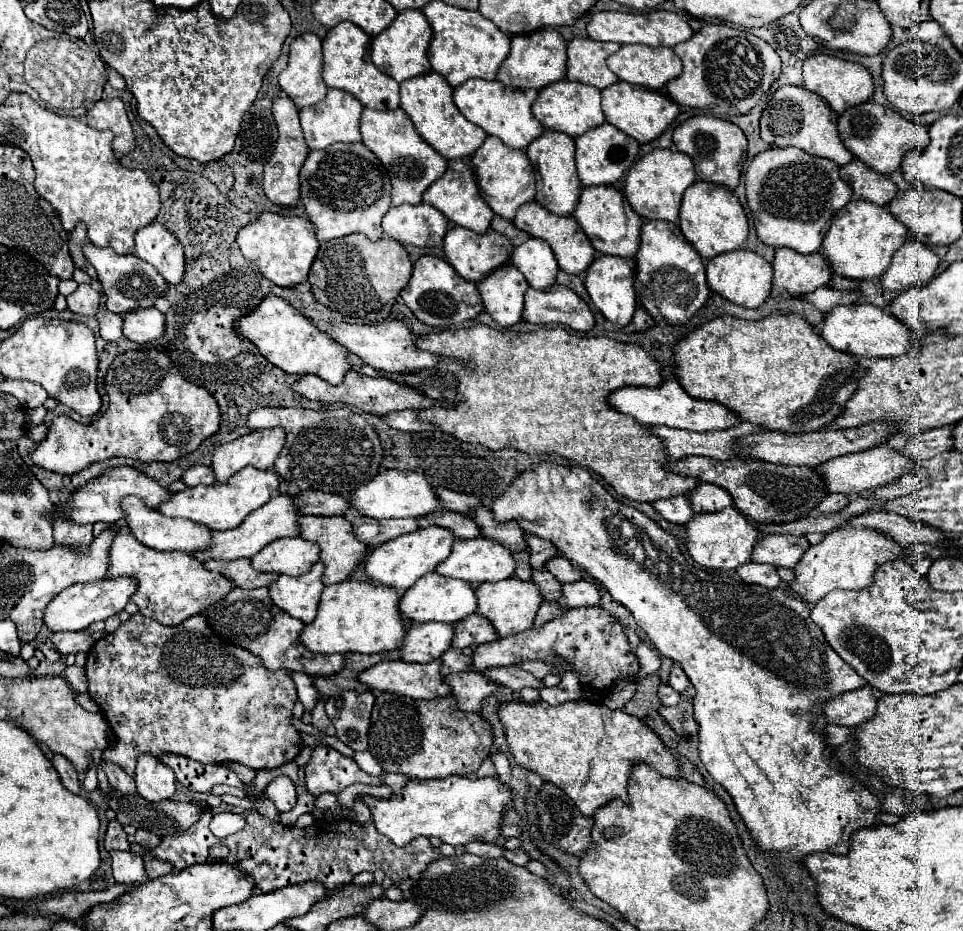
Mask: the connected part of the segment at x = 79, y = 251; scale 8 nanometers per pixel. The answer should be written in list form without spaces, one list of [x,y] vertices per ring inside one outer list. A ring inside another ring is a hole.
[[[77,223],[79,227],[69,235],[69,251],[71,257],[75,261],[77,267],[81,267],[93,281],[97,281],[97,271],[93,271],[93,267],[87,263],[85,255],[83,255],[83,245],[87,243],[87,225],[85,223]]]

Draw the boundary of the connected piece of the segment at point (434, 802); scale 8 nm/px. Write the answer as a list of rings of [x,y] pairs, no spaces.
[[[451,775],[447,779],[433,779],[433,781],[407,781],[405,791],[399,795],[391,795],[389,799],[375,799],[369,795],[361,795],[363,801],[371,809],[373,823],[377,831],[385,837],[389,837],[395,845],[407,845],[411,839],[423,835],[423,837],[439,837],[443,843],[449,843],[453,847],[465,847],[467,843],[473,843],[475,839],[483,843],[495,843],[501,835],[501,819],[505,815],[507,805],[513,805],[513,791],[509,785],[505,785],[499,777],[461,777]]]

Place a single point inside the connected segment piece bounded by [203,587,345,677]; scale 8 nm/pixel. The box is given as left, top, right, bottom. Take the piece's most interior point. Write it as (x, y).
(248, 617)

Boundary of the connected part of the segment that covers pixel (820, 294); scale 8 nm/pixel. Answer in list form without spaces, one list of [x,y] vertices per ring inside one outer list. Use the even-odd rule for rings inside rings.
[[[821,287],[813,293],[801,295],[803,301],[807,301],[809,305],[813,305],[815,309],[819,309],[821,313],[831,313],[833,307],[837,305],[851,305],[855,303],[859,297],[859,291],[835,291],[831,287]]]

